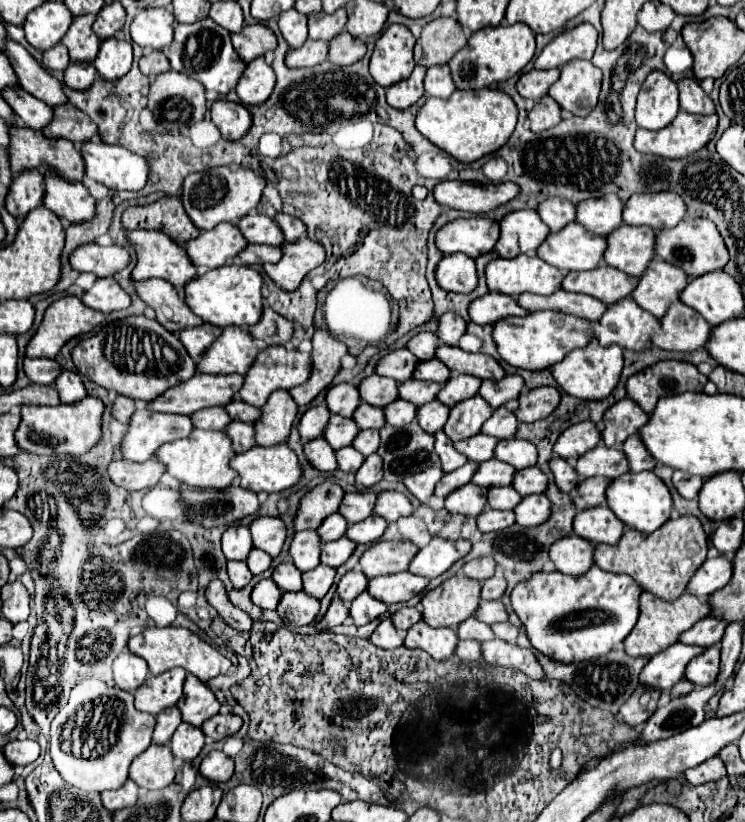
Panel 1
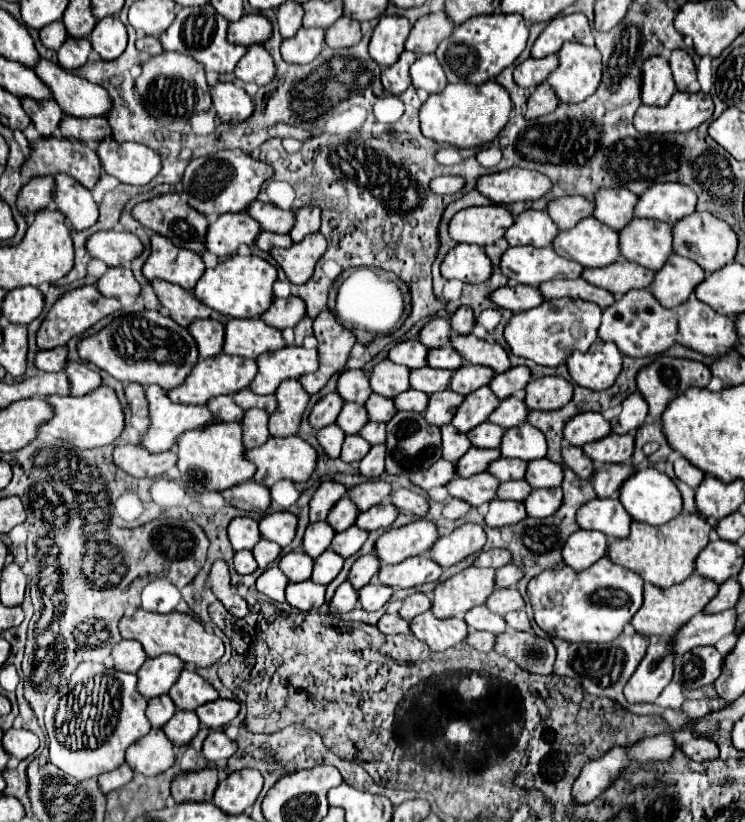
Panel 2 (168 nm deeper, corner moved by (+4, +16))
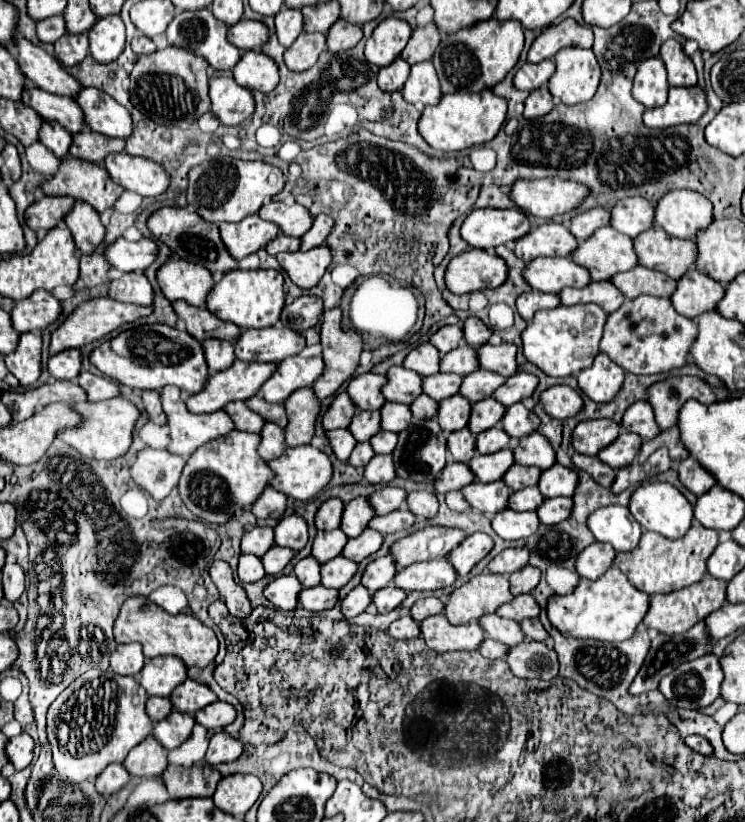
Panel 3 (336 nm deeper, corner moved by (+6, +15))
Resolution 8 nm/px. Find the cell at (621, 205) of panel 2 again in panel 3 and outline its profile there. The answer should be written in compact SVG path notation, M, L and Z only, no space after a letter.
M628 197L618 201L612 209L612 227L628 237L638 237L654 227L654 203L644 197Z

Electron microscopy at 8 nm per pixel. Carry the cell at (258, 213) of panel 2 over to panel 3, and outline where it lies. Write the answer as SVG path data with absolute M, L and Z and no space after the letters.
M282 201L264 203L258 215L266 221L276 223L284 235L292 235L292 237L302 237L314 221L306 207L302 207L298 203L288 205Z

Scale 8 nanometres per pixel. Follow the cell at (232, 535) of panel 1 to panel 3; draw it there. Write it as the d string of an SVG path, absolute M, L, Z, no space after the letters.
M256 527L246 533L242 539L242 553L252 553L262 557L270 547L274 547L274 529L272 527Z

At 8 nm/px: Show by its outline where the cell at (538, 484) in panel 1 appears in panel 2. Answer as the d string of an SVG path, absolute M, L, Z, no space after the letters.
M548 458L532 460L528 462L528 472L526 472L526 482L532 484L532 488L554 488L560 486L562 482L562 466L550 462Z

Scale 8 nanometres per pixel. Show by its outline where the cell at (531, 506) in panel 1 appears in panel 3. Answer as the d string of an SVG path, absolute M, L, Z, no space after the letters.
M554 497L554 499L546 499L540 507L538 507L538 517L544 525L558 525L560 521L566 521L566 517L570 517L572 513L572 505L574 501L568 497Z

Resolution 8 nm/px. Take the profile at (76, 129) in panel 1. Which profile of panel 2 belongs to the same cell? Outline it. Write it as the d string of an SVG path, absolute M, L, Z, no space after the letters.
M64 114L64 120L60 122L60 134L64 138L74 138L84 144L94 144L110 136L110 124L102 116L76 118L76 116Z

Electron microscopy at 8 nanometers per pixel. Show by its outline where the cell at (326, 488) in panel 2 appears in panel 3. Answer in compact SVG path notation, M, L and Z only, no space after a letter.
M328 499L322 503L322 507L316 513L316 527L320 531L332 531L340 527L342 521L344 503L340 499Z

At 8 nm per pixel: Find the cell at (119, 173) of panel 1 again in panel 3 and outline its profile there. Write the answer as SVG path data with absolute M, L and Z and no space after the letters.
M128 153L110 155L106 157L104 167L118 185L142 197L162 195L170 187L170 175L164 167L144 157L132 157Z

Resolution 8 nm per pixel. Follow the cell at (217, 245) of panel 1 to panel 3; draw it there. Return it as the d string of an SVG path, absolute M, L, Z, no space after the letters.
M250 215L246 219L238 221L238 225L222 223L220 235L222 235L222 241L228 247L230 255L240 261L240 259L256 253L270 241L274 241L280 235L280 227L270 221L260 219L258 215Z

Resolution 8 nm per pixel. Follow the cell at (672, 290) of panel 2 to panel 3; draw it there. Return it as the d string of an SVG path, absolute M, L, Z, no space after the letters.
M690 269L678 281L678 289L672 295L672 303L680 315L696 319L706 311L714 311L718 307L718 301L722 301L722 297L724 287L718 281L706 277L698 269Z

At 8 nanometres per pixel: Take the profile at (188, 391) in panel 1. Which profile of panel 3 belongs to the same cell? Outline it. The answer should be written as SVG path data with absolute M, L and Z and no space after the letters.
M236 359L230 369L210 375L204 391L186 399L186 407L192 413L212 413L224 409L230 401L246 401L260 391L276 369L278 365L274 363L248 363Z

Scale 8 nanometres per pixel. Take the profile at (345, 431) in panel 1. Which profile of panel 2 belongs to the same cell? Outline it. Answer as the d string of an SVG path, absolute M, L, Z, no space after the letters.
M344 402L344 408L340 410L340 416L336 418L336 426L344 434L358 434L366 422L368 422L366 408L354 402Z

